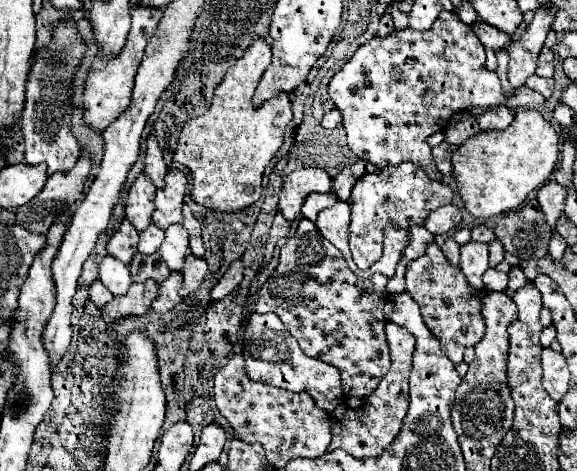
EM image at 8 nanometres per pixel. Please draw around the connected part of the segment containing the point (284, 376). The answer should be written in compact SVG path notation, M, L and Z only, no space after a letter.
M268 312L268 314L252 314L246 324L244 334L244 356L246 356L246 372L254 382L264 382L270 386L284 388L288 392L308 392L318 408L332 414L334 408L342 402L342 384L340 374L334 366L306 356L298 346L296 338L284 328L282 320Z

